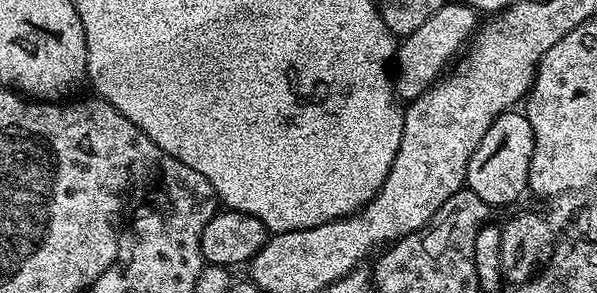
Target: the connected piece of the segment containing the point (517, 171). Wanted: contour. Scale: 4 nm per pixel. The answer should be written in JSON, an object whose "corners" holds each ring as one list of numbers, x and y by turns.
{"corners":[[520,110,503,112,486,130,482,142,478,142,478,150,474,150,474,158,468,163,466,186,482,202,489,206,496,204,512,204,520,195,525,195,528,187,528,171,530,158,534,150,534,130,530,126,527,115]]}

